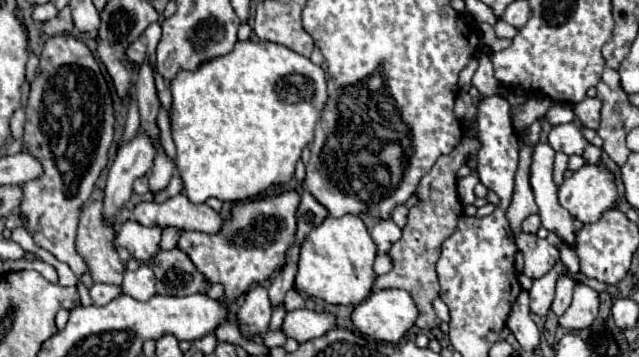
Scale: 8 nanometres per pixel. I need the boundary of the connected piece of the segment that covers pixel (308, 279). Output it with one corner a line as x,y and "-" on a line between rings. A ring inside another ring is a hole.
357,215
327,217
327,221
315,227
307,235
307,241
303,241
295,287
305,295
319,297
333,305
359,305
371,293
375,257
377,245

